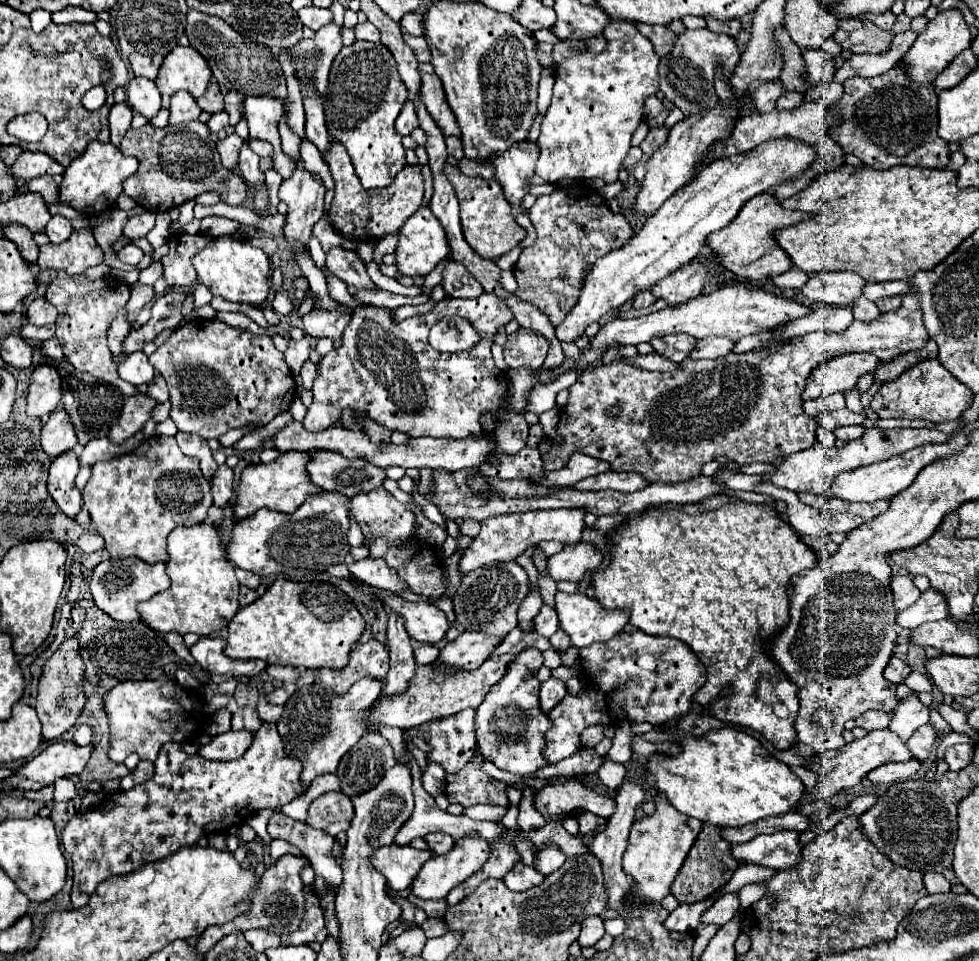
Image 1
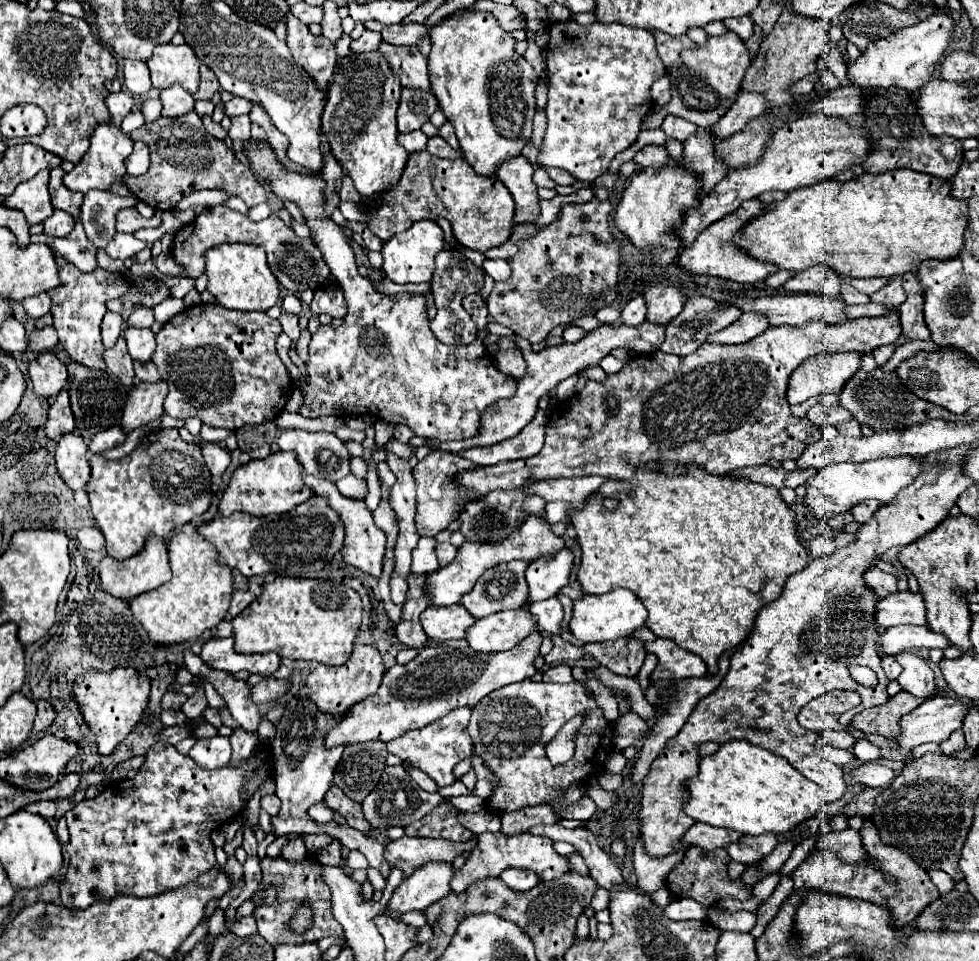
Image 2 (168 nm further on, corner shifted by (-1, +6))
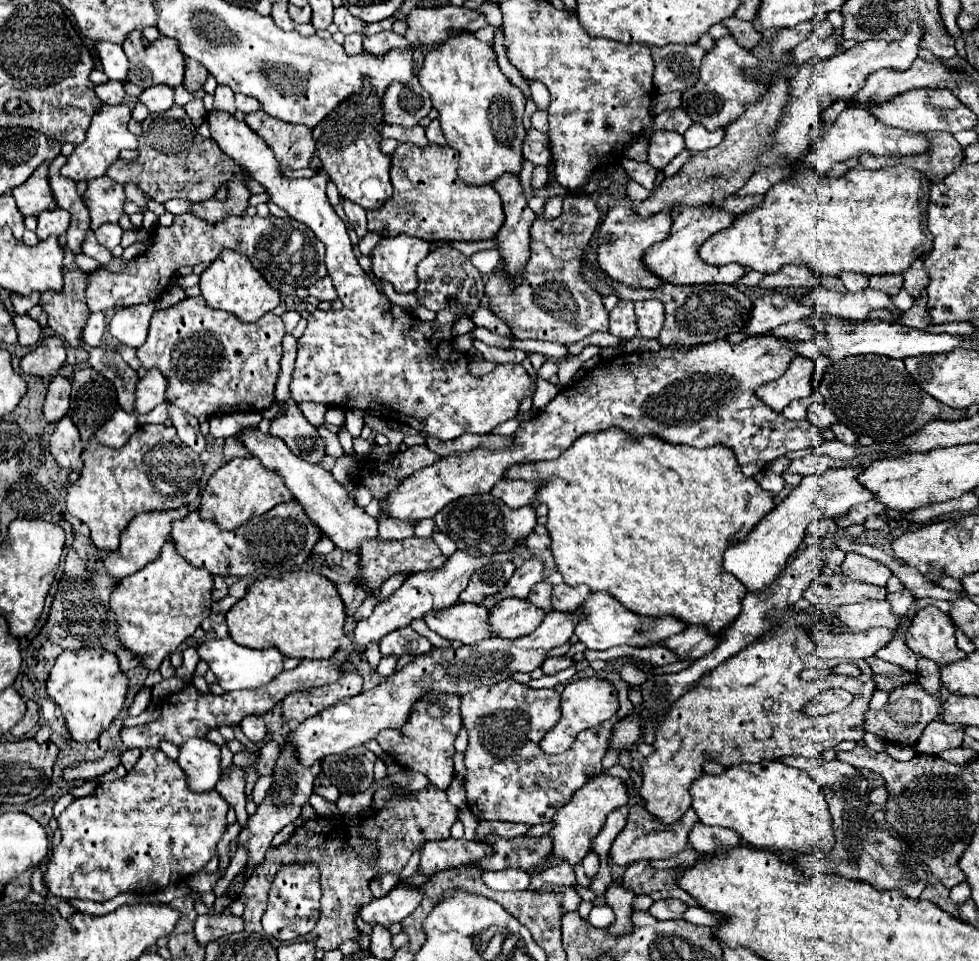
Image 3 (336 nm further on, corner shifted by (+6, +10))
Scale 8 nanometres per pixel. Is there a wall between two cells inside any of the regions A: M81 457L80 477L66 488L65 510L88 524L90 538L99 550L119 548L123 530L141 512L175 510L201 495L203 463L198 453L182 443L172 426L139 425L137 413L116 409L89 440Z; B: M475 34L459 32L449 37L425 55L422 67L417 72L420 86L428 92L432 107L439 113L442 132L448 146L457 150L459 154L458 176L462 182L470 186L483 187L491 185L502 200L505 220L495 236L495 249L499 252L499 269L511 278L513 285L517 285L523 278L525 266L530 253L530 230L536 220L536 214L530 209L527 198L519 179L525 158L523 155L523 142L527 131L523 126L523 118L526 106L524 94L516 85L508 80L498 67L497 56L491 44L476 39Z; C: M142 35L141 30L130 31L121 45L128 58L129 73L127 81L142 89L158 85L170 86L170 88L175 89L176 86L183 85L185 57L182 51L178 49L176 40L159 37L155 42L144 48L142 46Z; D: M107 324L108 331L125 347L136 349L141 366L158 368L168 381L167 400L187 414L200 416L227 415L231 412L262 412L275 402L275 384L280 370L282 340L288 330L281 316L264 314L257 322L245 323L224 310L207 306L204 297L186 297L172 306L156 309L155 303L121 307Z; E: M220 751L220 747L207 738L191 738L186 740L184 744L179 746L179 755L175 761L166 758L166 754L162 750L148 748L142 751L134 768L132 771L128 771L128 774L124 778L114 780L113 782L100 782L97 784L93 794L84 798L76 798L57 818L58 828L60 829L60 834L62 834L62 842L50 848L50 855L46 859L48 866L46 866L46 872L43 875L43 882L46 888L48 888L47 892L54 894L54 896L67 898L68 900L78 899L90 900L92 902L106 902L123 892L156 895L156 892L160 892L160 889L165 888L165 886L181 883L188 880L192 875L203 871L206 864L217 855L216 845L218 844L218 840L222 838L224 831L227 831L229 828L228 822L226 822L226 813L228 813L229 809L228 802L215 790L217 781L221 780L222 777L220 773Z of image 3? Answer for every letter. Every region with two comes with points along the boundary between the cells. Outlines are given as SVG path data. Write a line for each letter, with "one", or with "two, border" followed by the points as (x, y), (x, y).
A: two, border (139, 425), (120, 447), (110, 447), (94, 439)
B: two, border (518, 176), (515, 174), (503, 174), (491, 185)
C: one
D: two, border (155, 308), (149, 319), (146, 337), (137, 349)
E: two, border (175, 761), (185, 776), (187, 786), (192, 791), (201, 792), (214, 789)

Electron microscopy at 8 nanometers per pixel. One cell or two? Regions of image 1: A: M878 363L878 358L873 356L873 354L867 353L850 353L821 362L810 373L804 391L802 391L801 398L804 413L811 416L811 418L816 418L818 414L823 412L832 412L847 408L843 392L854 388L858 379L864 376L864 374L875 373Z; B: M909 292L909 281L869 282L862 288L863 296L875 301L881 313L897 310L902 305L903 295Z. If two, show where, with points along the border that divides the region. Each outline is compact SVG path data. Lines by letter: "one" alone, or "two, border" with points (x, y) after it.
A: two, border (842, 393), (836, 392), (803, 401)
B: two, border (902, 296), (880, 297), (875, 301)

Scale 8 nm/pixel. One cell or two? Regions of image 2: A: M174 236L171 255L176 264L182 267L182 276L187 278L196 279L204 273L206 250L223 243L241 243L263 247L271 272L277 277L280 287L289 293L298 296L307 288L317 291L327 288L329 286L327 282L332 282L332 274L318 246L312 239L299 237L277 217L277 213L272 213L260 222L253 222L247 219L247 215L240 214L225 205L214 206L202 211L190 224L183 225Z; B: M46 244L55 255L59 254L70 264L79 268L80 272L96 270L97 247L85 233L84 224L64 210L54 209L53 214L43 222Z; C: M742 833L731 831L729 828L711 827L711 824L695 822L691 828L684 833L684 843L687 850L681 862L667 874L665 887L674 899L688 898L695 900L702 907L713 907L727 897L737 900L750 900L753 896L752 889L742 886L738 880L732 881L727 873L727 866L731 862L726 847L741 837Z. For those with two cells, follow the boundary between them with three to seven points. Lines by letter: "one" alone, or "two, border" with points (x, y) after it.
A: one
B: two, border (76, 219), (72, 229), (66, 235), (48, 237)
C: two, border (687, 846), (698, 846), (702, 850), (713, 850), (716, 847), (725, 848)

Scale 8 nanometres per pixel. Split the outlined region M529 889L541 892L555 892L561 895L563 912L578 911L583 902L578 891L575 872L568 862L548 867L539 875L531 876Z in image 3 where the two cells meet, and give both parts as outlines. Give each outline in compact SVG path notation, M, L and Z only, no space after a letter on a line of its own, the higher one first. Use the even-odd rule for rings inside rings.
M563 862L554 867L548 867L539 875L531 876L529 889L538 891L545 887L571 887L578 886L573 867Z
M578 886L545 887L542 889L538 889L537 892L555 892L561 895L561 907L563 912L565 913L578 911L580 904L583 902L583 899L578 891Z

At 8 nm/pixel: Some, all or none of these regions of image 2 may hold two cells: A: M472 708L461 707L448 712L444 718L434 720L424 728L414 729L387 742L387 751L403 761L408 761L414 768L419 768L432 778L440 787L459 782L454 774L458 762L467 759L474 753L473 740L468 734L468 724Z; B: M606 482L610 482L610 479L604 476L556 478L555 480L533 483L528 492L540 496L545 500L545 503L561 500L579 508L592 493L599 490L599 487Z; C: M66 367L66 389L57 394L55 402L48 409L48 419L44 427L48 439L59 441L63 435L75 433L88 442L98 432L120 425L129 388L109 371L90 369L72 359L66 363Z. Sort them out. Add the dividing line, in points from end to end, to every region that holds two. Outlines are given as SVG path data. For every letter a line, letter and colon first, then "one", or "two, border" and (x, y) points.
A: one
B: one
C: two, border (66, 389), (75, 421), (74, 432)

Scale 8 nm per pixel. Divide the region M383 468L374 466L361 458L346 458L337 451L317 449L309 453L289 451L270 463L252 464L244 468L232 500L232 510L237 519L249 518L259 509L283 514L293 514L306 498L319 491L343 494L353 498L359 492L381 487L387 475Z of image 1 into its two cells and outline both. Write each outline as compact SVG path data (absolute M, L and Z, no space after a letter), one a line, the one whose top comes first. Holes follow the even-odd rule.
M317 449L310 452L307 459L306 472L310 481L318 486L321 491L343 494L347 498L353 498L359 492L366 492L381 487L387 475L383 468L374 466L361 458L346 458L337 451Z
M289 451L280 455L270 463L252 464L244 468L232 500L232 510L237 519L249 518L259 509L267 509L283 514L293 514L302 506L306 498L319 493L318 486L312 484L306 472L307 459L310 452Z

